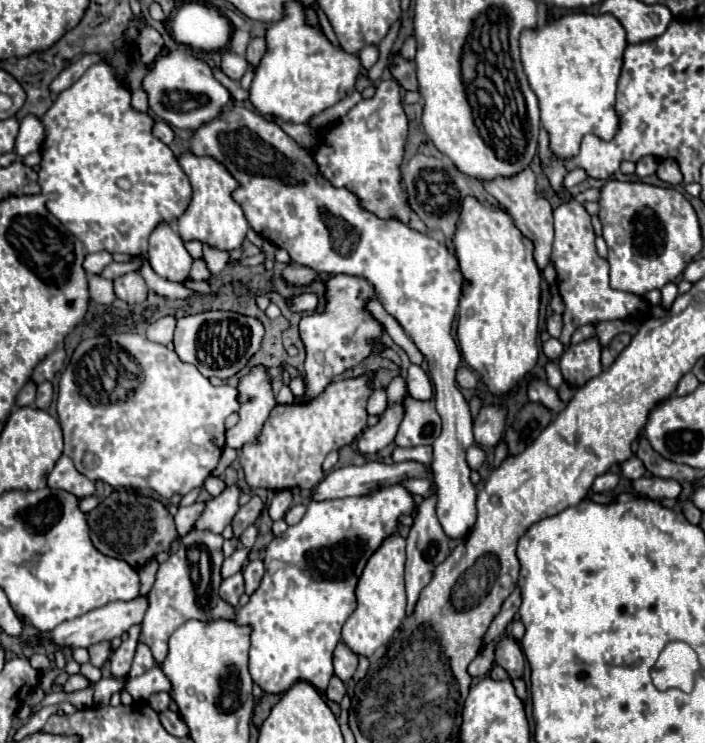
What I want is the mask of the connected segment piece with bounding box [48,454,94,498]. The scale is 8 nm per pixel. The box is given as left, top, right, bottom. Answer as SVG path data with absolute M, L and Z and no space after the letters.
M62 454L60 460L56 462L54 470L48 474L48 488L58 488L58 490L70 492L78 498L84 498L94 492L94 482L88 480L86 476L82 476L74 468L72 460Z

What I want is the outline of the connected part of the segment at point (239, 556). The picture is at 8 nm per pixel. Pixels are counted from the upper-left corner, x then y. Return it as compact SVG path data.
M238 548L232 556L228 556L224 560L224 564L222 564L222 570L220 570L222 578L230 578L232 574L240 572L242 566L244 566L244 562L246 562L246 558L248 558L248 550L244 550L244 548Z

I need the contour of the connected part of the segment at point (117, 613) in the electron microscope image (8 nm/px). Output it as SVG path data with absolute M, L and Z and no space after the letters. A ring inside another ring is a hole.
M136 596L132 602L110 602L108 606L102 606L100 610L92 610L92 612L80 616L80 618L62 622L52 632L46 632L42 636L56 646L88 648L90 644L96 644L96 642L102 642L102 640L114 640L114 638L122 636L124 632L128 632L130 626L140 624L144 620L144 610L148 610L148 598L146 596Z

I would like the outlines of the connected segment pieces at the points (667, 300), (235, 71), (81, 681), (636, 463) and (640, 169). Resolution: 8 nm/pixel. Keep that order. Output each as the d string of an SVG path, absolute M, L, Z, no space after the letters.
M674 282L666 284L660 292L662 292L662 306L664 306L664 308L668 308L668 306L674 302L674 298L678 296L678 288L676 288Z
M222 54L222 64L220 64L222 72L226 76L230 76L232 80L240 80L244 76L244 72L248 70L248 62L244 56L240 54Z
M78 674L78 676L70 676L70 680L68 680L64 686L66 686L68 692L78 692L78 690L88 688L88 684L90 684L90 682L88 682L84 676Z
M632 456L632 458L628 458L628 460L624 460L622 464L620 464L620 474L624 476L624 478L630 478L630 480L638 480L638 478L642 478L644 476L644 464L640 462L640 458L638 456Z
M646 156L646 158L640 158L636 162L636 176L638 178L644 178L644 176L650 176L656 172L656 166L658 166L658 160L652 158L652 156Z

